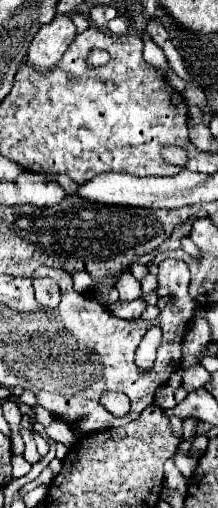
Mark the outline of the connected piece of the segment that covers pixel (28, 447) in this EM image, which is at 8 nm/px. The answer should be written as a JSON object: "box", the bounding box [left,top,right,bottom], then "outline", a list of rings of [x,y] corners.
{"box":[21,430,41,466],"outline":[[[21,430],[21,436],[23,436],[23,442],[25,442],[25,452],[23,452],[23,456],[25,456],[25,460],[27,460],[31,466],[35,466],[37,462],[41,462],[41,456],[39,456],[37,444],[35,444],[35,438],[31,436],[29,430]]]}

